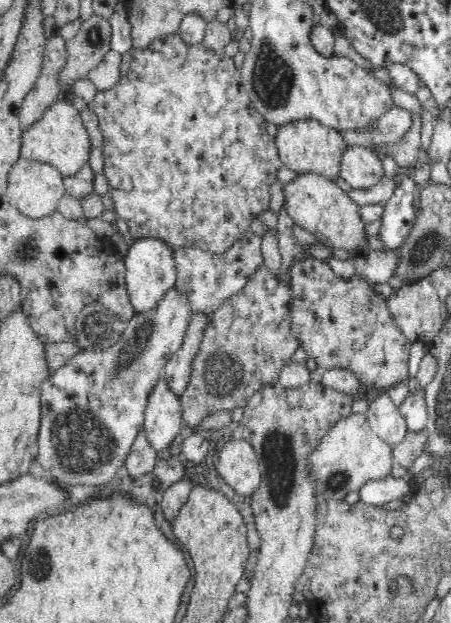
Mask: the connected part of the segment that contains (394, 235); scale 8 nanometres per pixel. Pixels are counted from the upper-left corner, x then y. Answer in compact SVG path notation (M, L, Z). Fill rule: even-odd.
M387 156L382 164L384 175L394 178L396 188L383 208L379 235L383 241L384 250L397 250L415 227L415 183L411 177L405 177L399 173L398 166L391 156Z

